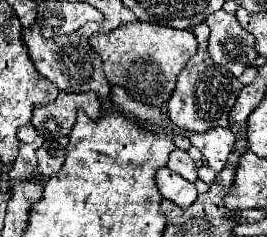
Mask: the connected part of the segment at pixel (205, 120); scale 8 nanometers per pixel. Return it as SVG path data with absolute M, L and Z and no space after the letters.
M202 23L194 27L194 35L198 41L198 53L192 57L192 61L184 67L184 71L178 75L176 89L168 101L168 117L172 123L180 129L190 129L190 131L208 131L212 127L228 127L228 115L238 99L238 93L242 89L242 83L230 75L226 69L216 69L208 55L208 25Z

